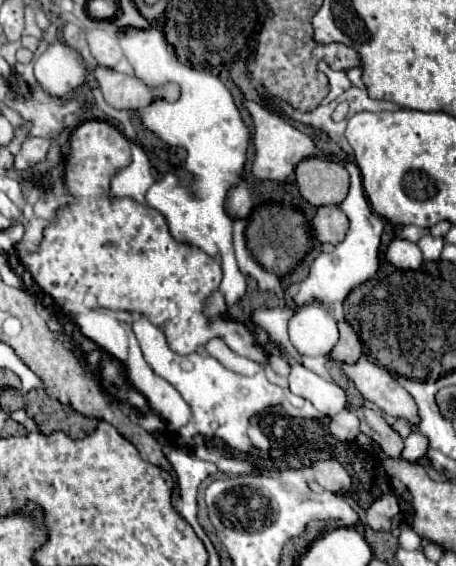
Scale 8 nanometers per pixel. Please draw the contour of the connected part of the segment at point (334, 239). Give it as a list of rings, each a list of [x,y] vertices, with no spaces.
[[[324,205],[318,207],[318,213],[312,219],[312,229],[320,243],[338,245],[346,237],[348,217],[338,205]]]

